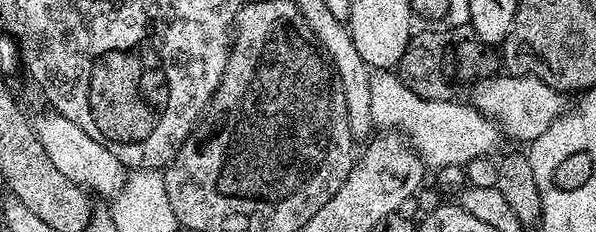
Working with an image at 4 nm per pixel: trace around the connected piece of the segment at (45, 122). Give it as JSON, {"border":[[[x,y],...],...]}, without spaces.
{"border":[[[52,108],[46,111],[46,114],[32,119],[33,131],[39,136],[39,144],[43,144],[47,156],[51,156],[55,168],[59,168],[59,172],[63,172],[67,180],[71,180],[82,190],[92,192],[94,195],[97,193],[101,197],[98,199],[116,198],[125,183],[127,167],[113,153],[107,152],[107,148],[103,148],[99,140],[91,140],[91,136],[87,136],[87,132],[79,128],[79,124],[71,124],[67,116],[57,113]]]}

